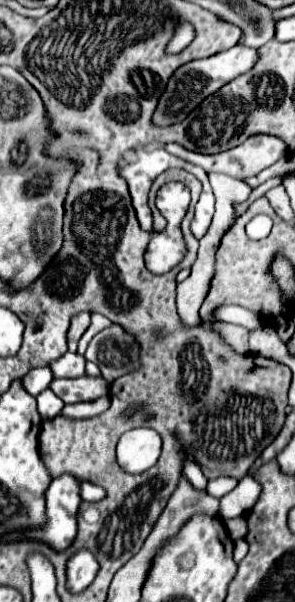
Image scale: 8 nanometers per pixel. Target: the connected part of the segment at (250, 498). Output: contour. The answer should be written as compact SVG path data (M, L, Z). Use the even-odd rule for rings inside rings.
M248 475L246 479L242 479L228 495L224 495L220 499L220 515L224 519L232 519L232 517L242 517L242 513L246 509L250 509L250 505L256 503L260 493L258 483L254 483L254 479Z

